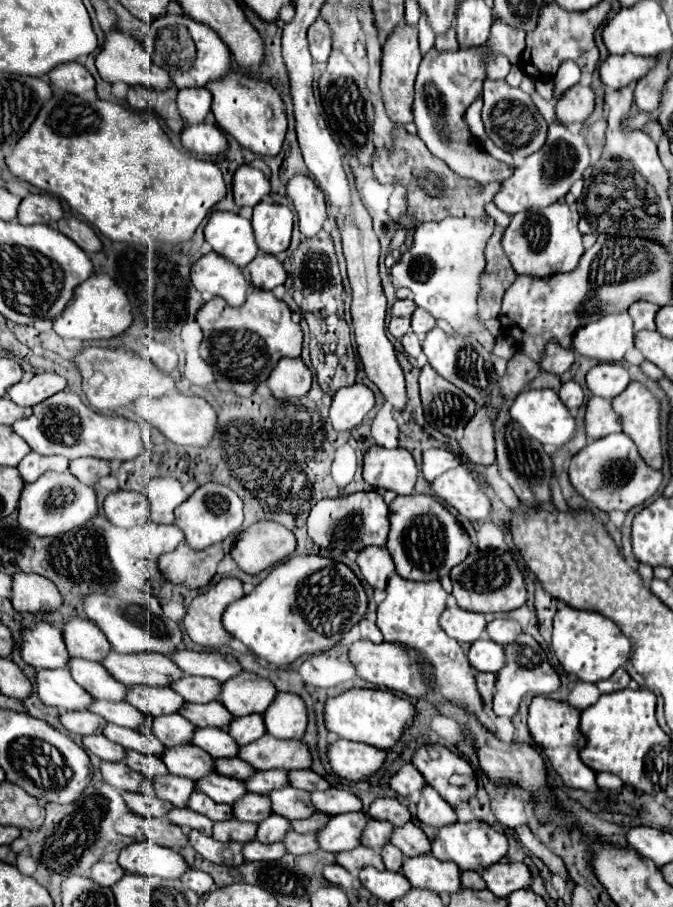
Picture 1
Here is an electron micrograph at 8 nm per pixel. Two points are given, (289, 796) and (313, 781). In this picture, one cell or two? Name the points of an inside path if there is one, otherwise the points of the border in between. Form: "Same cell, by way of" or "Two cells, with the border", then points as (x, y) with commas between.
Two cells, with the border (289, 784), (292, 785), (292, 787), (296, 787), (296, 789), (303, 789), (304, 791), (311, 792)

